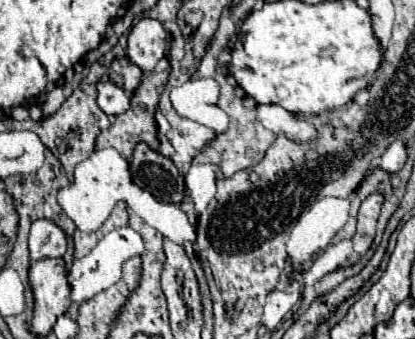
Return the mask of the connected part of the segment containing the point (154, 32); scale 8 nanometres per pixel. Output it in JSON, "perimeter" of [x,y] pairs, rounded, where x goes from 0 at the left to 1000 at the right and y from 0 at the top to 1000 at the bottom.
{"perimeter":[[[342,53],[308,106],[304,165],[318,189],[328,189],[342,212],[371,206],[381,177],[395,171],[395,112],[400,88],[381,59]]]}

